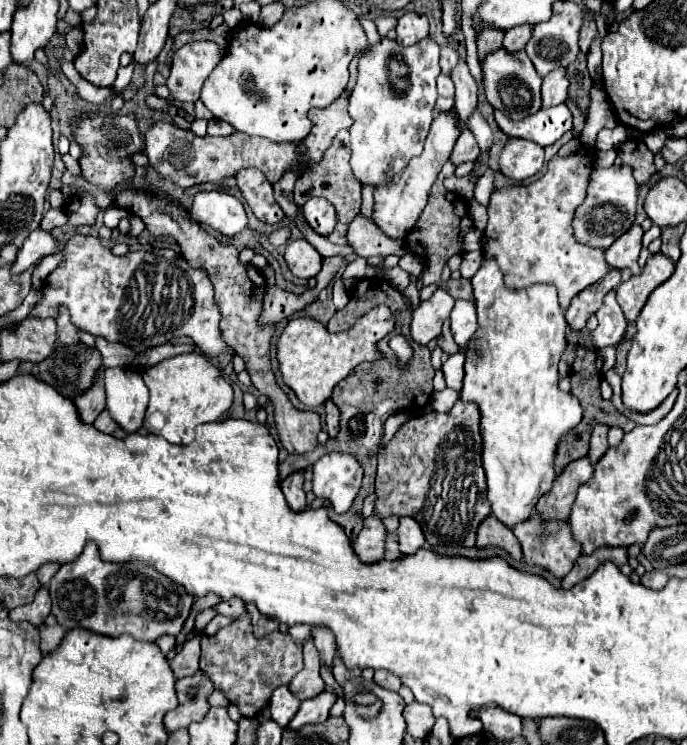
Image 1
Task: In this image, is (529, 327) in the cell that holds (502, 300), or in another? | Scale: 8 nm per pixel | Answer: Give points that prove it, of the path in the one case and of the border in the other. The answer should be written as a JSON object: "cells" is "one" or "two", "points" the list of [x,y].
{"cells":"one","points":[[517,312]]}

